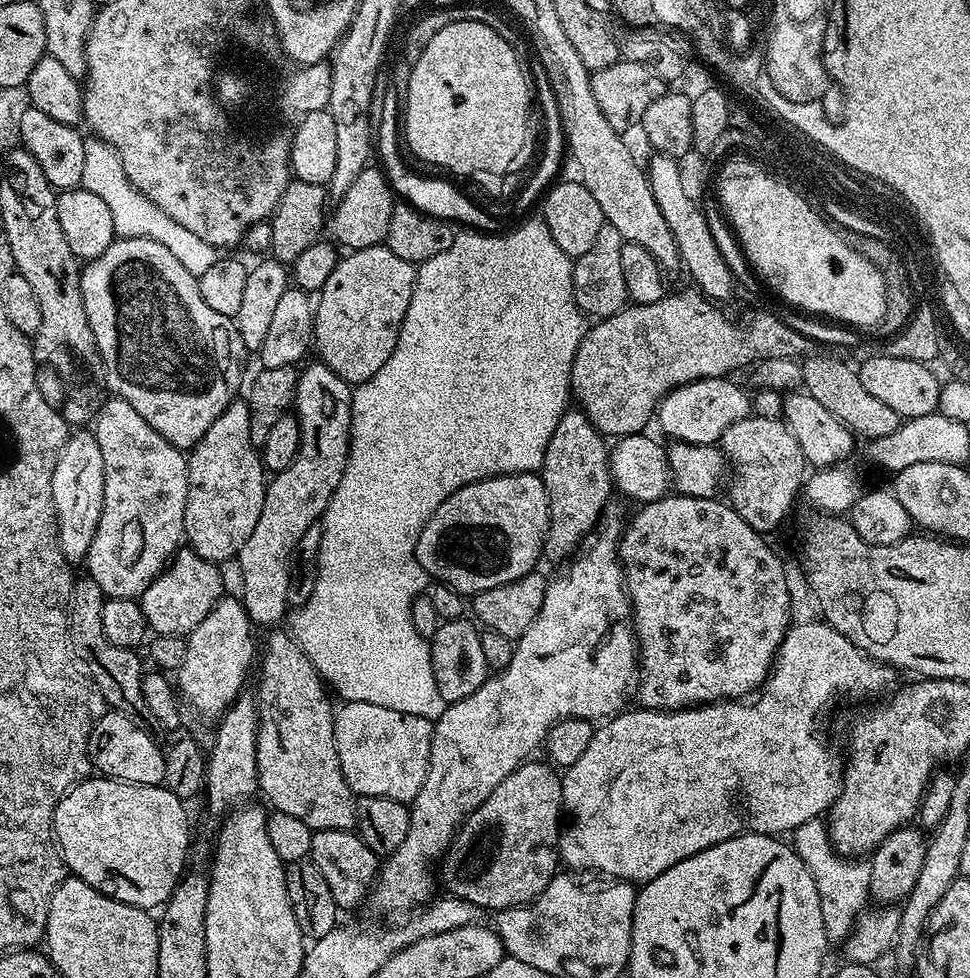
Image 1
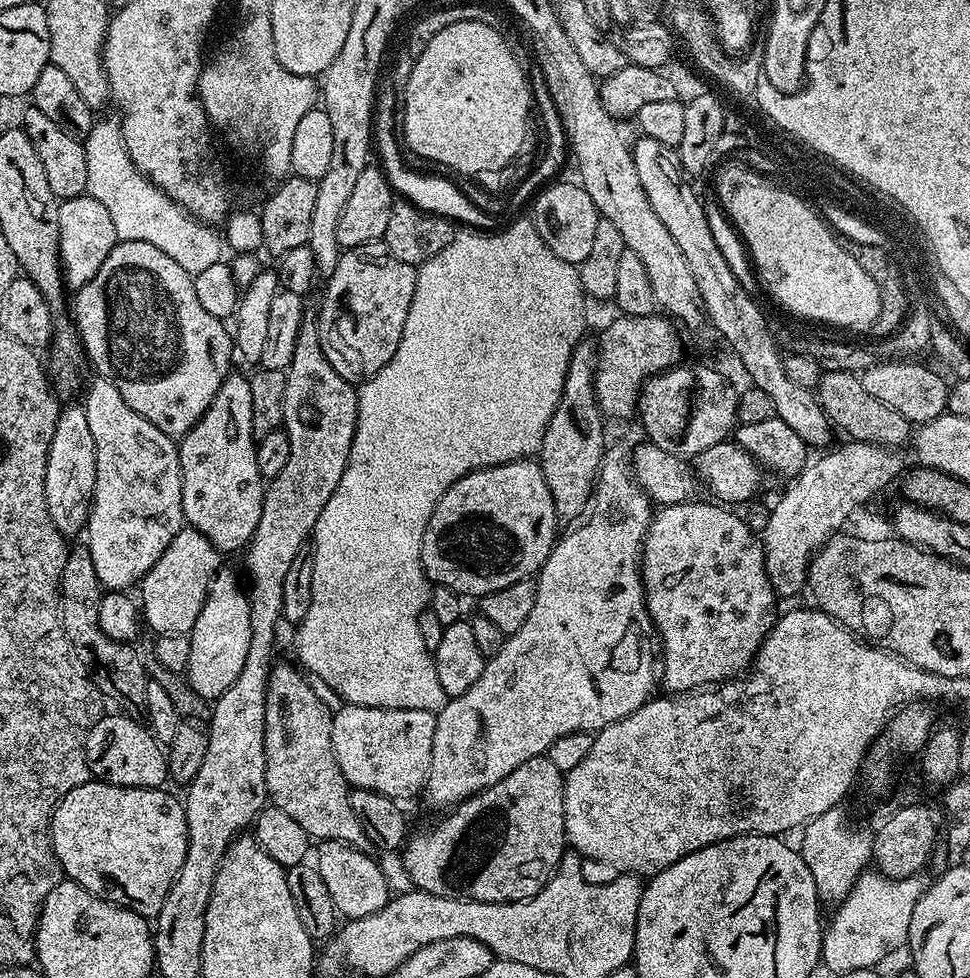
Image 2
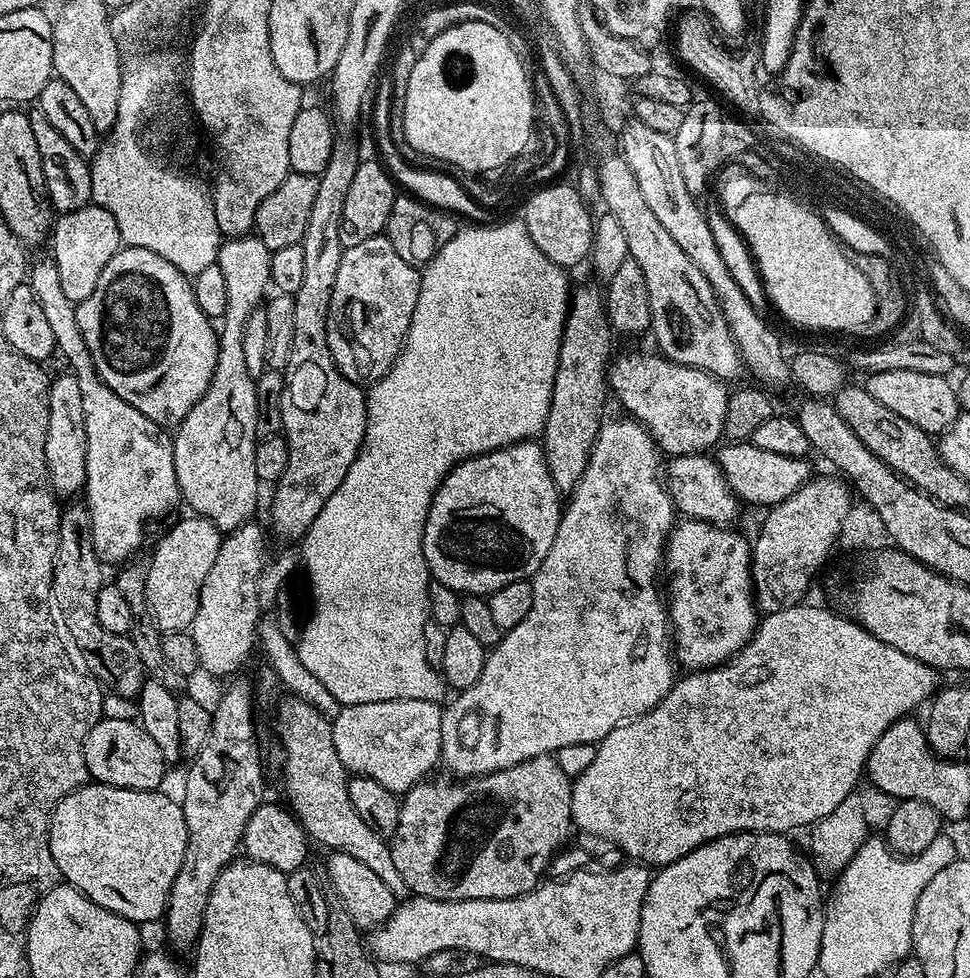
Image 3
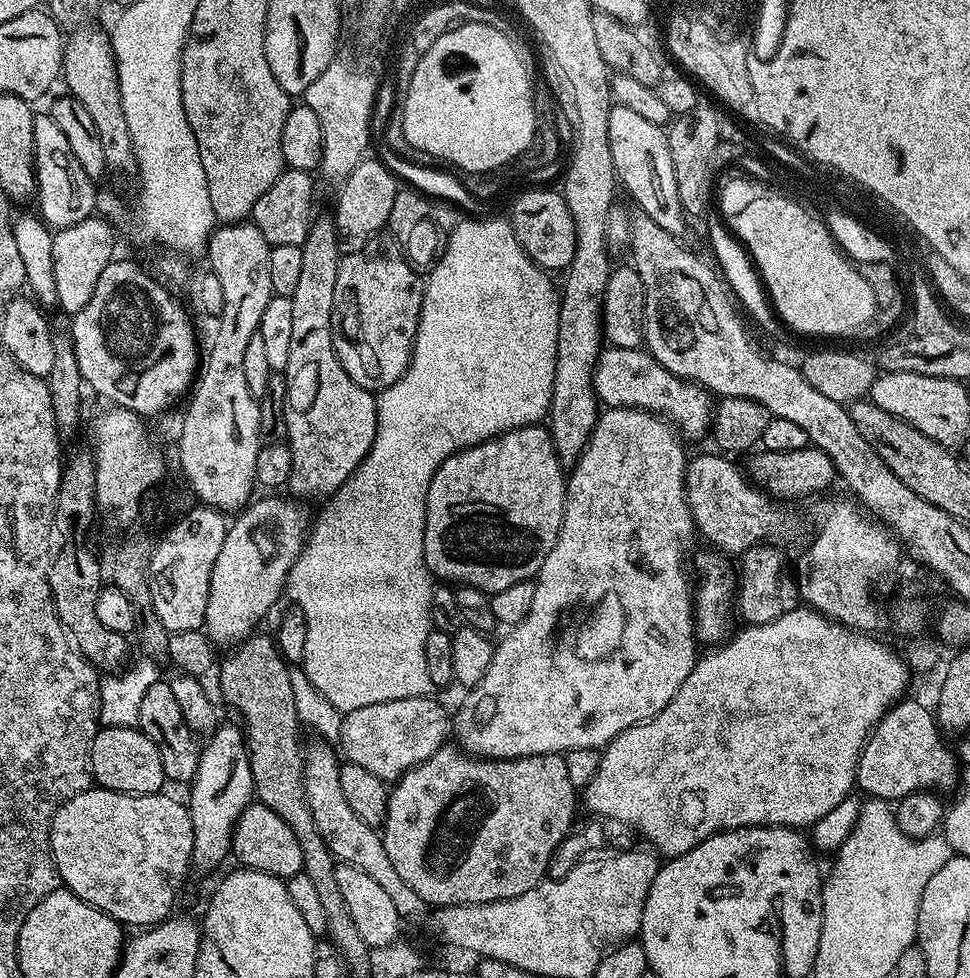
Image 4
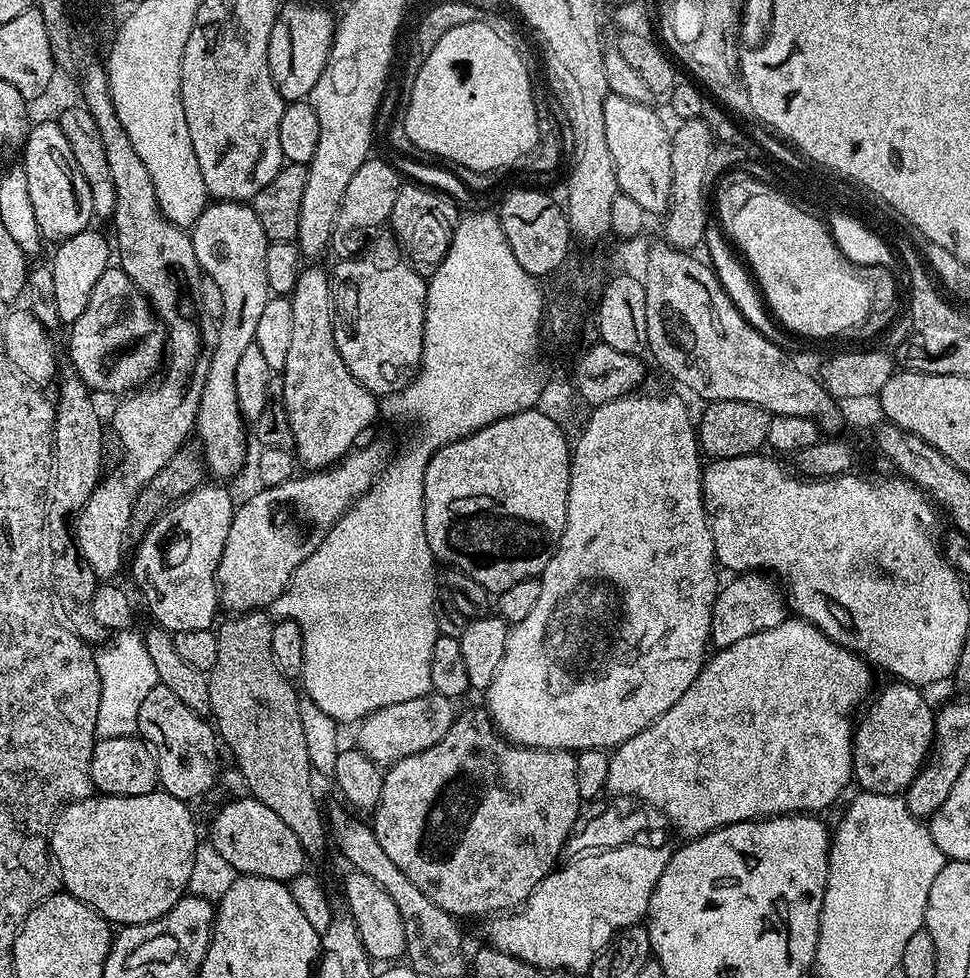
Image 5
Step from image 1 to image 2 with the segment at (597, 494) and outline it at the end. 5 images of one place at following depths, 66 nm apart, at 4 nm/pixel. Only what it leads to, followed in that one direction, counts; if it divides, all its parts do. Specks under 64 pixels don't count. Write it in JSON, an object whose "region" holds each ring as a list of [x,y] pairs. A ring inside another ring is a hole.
{"region":[[[588,338],[581,339],[580,345],[572,351],[566,382],[562,386],[562,398],[558,398],[558,406],[550,418],[550,426],[546,426],[538,453],[540,469],[546,478],[546,486],[550,486],[550,498],[554,498],[556,515],[561,521],[572,522],[583,516],[596,487],[600,464],[604,461],[606,420],[596,401],[595,373],[596,344]]]}

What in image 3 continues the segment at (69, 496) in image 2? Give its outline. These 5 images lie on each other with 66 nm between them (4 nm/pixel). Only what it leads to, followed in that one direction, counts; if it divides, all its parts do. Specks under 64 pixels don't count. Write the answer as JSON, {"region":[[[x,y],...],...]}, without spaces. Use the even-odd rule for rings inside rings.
{"region":[[[64,371],[49,381],[46,436],[46,462],[49,483],[57,497],[79,495],[83,491],[86,470],[86,422],[82,390],[75,373]]]}

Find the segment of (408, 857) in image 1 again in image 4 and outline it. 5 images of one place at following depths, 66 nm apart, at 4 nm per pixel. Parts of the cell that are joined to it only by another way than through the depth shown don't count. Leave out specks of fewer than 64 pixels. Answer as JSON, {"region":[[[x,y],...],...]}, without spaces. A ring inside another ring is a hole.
{"region":[[[608,408],[601,411],[596,418],[596,425],[590,434],[588,444],[584,447],[584,452],[576,460],[576,463],[571,465],[570,475],[567,477],[566,483],[568,486],[568,493],[564,499],[564,521],[560,527],[558,534],[558,542],[554,542],[554,550],[550,550],[550,554],[546,554],[546,562],[542,562],[540,571],[534,577],[536,589],[534,590],[534,606],[530,610],[530,614],[526,614],[526,618],[522,618],[522,622],[511,625],[507,629],[508,632],[504,636],[504,641],[501,644],[495,645],[492,653],[492,661],[490,662],[490,670],[486,670],[486,674],[482,674],[482,682],[478,682],[476,687],[467,693],[468,696],[464,700],[464,705],[461,706],[457,712],[454,712],[454,719],[451,721],[450,728],[454,733],[455,743],[459,745],[465,753],[479,754],[481,757],[490,760],[513,760],[519,756],[544,756],[548,752],[555,752],[557,754],[566,754],[575,748],[598,748],[604,747],[610,743],[612,739],[618,734],[622,734],[622,730],[626,730],[635,724],[641,724],[644,720],[654,718],[654,714],[658,714],[665,706],[666,702],[670,702],[670,698],[674,698],[674,694],[678,694],[682,682],[686,682],[686,678],[690,675],[690,670],[694,670],[696,661],[698,659],[698,641],[696,639],[696,617],[694,615],[694,584],[688,581],[688,572],[684,567],[688,564],[688,555],[692,552],[692,547],[698,541],[698,533],[696,530],[696,523],[692,521],[692,511],[688,505],[688,494],[686,491],[686,473],[688,470],[689,457],[684,456],[685,441],[682,439],[679,432],[668,423],[667,420],[654,415],[652,412],[643,412],[641,408]]]}

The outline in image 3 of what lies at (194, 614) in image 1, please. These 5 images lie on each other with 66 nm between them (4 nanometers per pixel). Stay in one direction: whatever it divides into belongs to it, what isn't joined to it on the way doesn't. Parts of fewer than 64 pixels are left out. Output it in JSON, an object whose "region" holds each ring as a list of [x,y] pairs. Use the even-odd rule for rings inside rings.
{"region":[[[188,514],[185,520],[178,521],[157,542],[156,549],[152,552],[152,560],[147,561],[148,577],[145,582],[145,598],[148,600],[149,610],[162,633],[183,632],[191,629],[194,614],[198,614],[202,582],[206,582],[206,574],[210,574],[210,566],[214,566],[214,558],[218,558],[221,539],[221,532],[209,520],[195,514]]]}

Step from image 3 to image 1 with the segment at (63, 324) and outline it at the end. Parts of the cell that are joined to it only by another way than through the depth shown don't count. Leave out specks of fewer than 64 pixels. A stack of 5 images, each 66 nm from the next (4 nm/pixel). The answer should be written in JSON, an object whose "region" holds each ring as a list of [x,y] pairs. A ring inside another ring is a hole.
{"region":[[[108,398],[101,403],[94,416],[94,433],[105,466],[105,498],[102,501],[101,521],[98,522],[97,533],[94,534],[93,541],[90,542],[86,559],[86,567],[88,566],[86,572],[87,575],[94,578],[94,582],[98,582],[98,586],[103,590],[105,597],[139,598],[148,589],[150,582],[154,582],[156,575],[168,567],[172,557],[176,555],[185,539],[184,507],[186,506],[186,490],[188,489],[188,457],[181,449],[176,448],[170,442],[166,442],[166,438],[162,438],[162,434],[158,434],[158,430],[154,430],[154,426],[150,426],[150,422],[146,422],[146,418],[142,418],[142,414],[138,414],[138,410],[134,410],[134,406],[130,406],[130,402],[119,398]]]}

